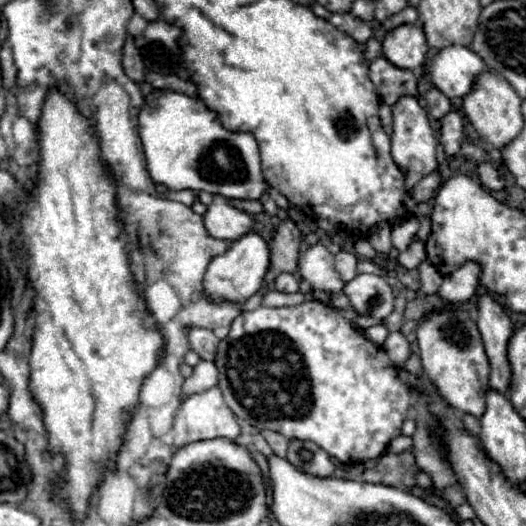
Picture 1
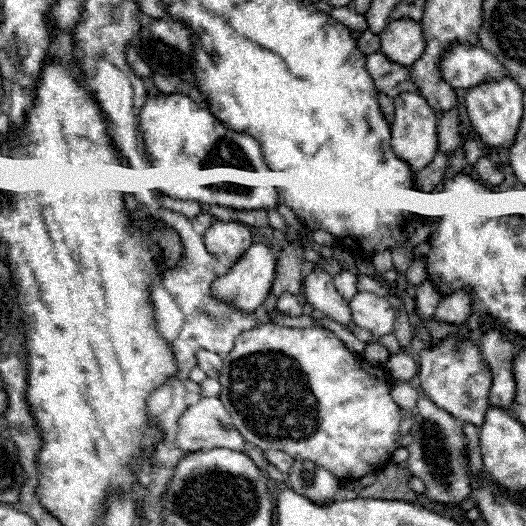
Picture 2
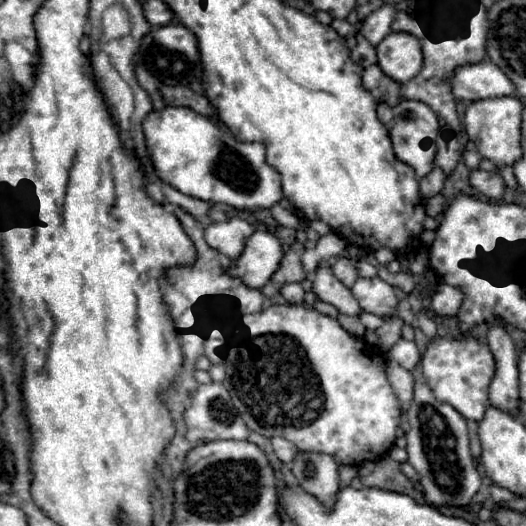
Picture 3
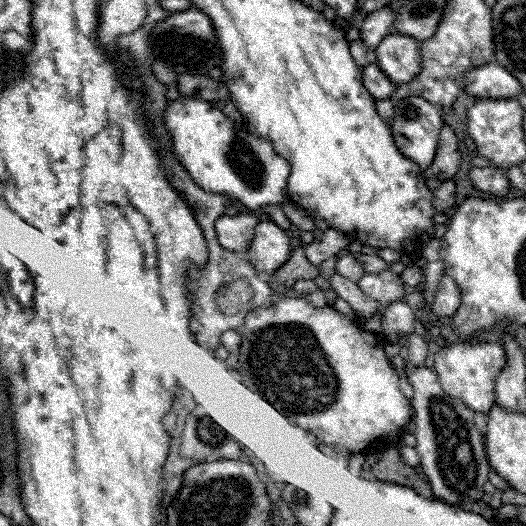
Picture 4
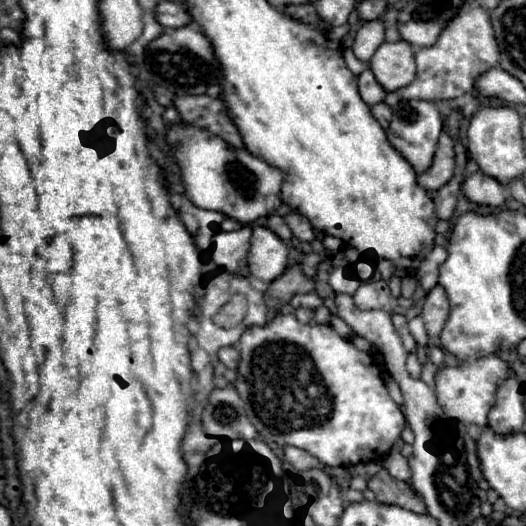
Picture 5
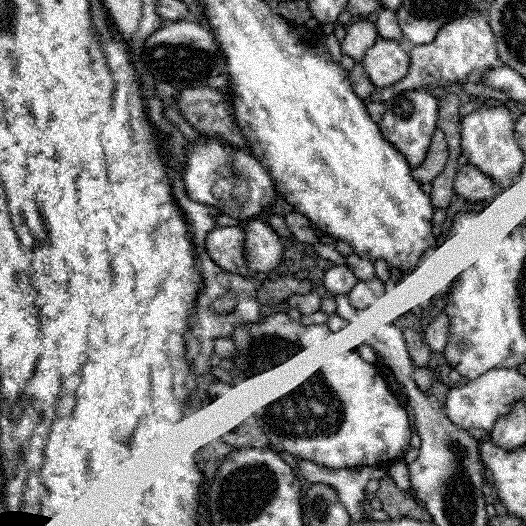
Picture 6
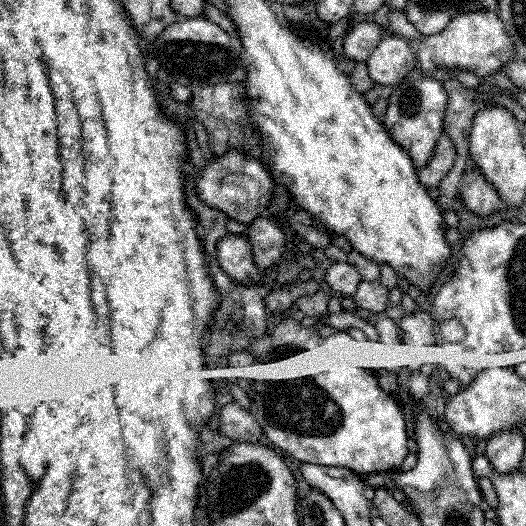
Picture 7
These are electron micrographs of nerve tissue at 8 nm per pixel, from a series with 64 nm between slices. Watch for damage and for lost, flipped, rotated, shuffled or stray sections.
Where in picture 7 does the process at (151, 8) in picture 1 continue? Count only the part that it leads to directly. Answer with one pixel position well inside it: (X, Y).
(186, 3)

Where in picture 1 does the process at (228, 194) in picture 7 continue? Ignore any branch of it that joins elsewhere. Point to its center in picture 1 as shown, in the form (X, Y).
(185, 147)

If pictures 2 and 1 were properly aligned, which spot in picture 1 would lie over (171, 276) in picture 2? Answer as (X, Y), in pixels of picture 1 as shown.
(171, 263)

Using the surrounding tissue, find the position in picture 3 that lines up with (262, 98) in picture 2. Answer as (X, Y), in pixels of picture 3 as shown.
(262, 103)

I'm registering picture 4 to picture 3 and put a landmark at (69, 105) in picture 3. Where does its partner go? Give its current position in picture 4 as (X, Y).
(73, 98)

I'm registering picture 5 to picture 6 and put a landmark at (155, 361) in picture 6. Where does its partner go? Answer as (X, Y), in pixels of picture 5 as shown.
(164, 372)

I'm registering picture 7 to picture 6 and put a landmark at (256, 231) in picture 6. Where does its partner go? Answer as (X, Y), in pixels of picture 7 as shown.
(261, 232)

